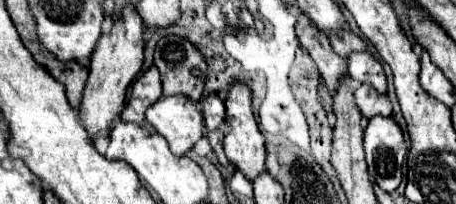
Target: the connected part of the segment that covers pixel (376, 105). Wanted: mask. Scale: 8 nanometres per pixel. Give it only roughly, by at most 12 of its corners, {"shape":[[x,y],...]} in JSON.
{"shape":[[359,85],[355,103],[363,117],[391,115],[387,95]]}

